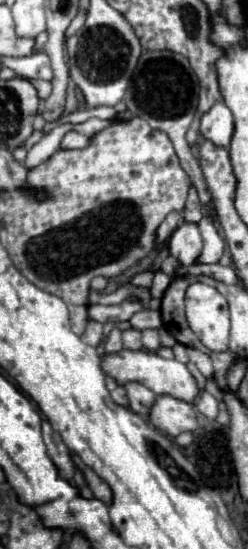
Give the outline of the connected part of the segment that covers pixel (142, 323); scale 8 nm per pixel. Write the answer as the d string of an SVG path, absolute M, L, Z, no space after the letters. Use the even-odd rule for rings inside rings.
M142 310L130 318L130 324L136 330L146 330L146 328L160 328L162 320L160 320L160 314L156 310Z

